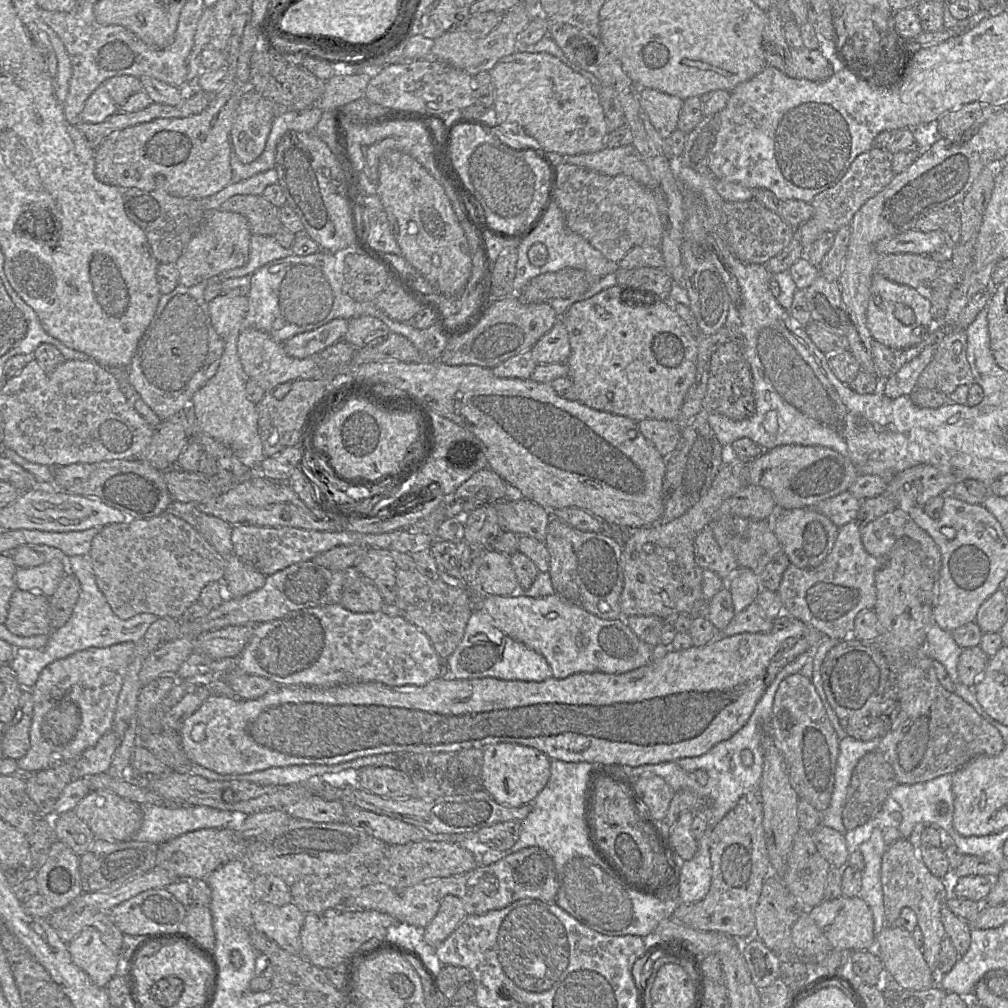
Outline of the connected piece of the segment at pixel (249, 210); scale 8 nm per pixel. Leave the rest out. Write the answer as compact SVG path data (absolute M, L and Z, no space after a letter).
M236 195L223 202L219 209L244 216L253 235L274 236L282 228L279 208L262 195Z

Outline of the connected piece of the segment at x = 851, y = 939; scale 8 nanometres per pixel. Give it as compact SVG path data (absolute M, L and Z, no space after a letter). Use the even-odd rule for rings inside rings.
M840 896L833 900L824 900L809 909L809 915L826 936L832 949L839 951L874 950L876 933L874 919L867 903L856 897Z

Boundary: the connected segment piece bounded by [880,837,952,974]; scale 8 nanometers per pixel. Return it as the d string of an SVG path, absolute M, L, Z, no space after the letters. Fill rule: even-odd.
M901 838L887 846L881 861L880 878L883 892L885 926L897 925L897 920L903 908L912 909L917 916L917 924L921 929L924 944L922 953L925 961L937 974L937 959L946 932L941 921L941 909L946 906L950 893L950 880L934 876L919 857L909 839Z

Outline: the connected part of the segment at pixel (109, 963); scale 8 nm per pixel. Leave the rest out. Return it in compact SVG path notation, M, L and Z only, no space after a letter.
M94 927L84 928L68 943L68 950L73 962L99 987L106 987L112 977L122 973L120 957L104 943Z

